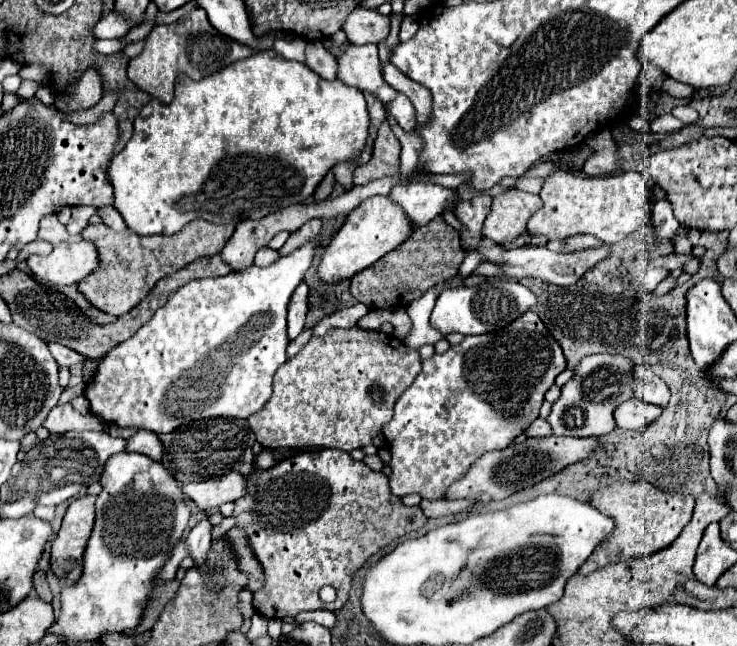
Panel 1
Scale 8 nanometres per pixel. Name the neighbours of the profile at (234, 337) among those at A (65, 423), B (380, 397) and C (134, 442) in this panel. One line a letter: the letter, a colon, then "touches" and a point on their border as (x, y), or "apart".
A: touches (98, 418)
B: touches (271, 392)
C: touches (149, 431)

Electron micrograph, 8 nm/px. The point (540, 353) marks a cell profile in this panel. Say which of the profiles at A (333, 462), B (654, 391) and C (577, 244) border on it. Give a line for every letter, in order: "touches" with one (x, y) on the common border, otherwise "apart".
A: touches (390, 490)
B: apart
C: apart

